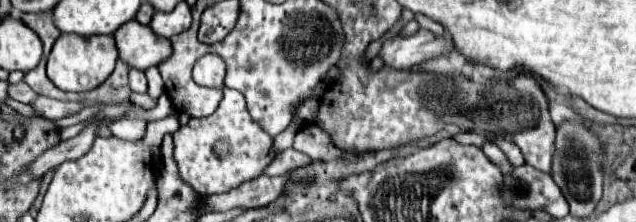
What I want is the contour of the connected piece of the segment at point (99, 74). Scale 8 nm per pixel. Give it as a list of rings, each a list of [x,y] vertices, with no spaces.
[[[62,34],[48,56],[48,78],[60,88],[68,92],[88,92],[98,88],[114,70],[118,58],[118,50],[114,44],[114,36],[78,36],[78,34]]]

